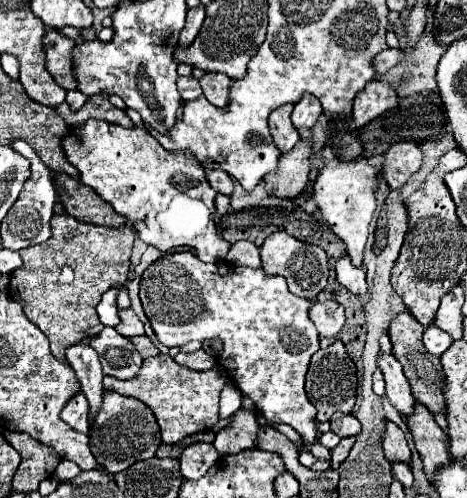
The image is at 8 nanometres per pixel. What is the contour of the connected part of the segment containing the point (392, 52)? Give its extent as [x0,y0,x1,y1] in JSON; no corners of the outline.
[373,48,401,74]

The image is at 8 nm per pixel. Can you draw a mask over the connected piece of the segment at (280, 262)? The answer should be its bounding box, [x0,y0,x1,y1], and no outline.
[261,232,327,300]

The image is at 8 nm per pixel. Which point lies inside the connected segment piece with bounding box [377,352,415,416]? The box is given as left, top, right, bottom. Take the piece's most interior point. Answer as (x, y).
(398, 391)

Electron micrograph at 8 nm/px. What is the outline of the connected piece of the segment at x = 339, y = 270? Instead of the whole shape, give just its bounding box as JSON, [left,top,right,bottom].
[335,256,367,294]

